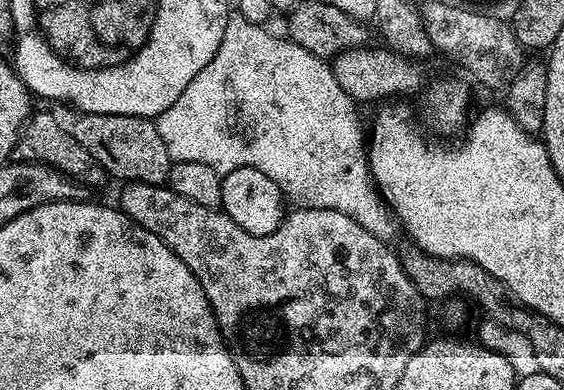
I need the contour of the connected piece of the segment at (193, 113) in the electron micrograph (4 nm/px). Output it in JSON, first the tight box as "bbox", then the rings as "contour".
{"bbox":[155,16,397,243],"contour":[[[238,16],[228,17],[225,24],[225,36],[221,36],[221,44],[213,56],[213,60],[209,60],[209,64],[205,64],[205,68],[201,68],[201,72],[197,72],[197,76],[193,76],[193,80],[189,80],[185,92],[181,92],[181,96],[177,96],[177,100],[173,100],[173,104],[169,104],[167,111],[159,115],[155,122],[157,132],[169,152],[171,161],[197,160],[197,164],[209,164],[209,168],[213,168],[220,176],[246,166],[257,168],[279,186],[284,199],[292,207],[304,210],[336,210],[357,220],[357,224],[361,224],[361,228],[365,228],[365,232],[373,232],[373,236],[377,236],[377,240],[390,243],[392,241],[391,229],[396,229],[397,223],[389,213],[387,203],[383,201],[371,181],[371,167],[367,164],[365,130],[364,127],[363,130],[359,127],[359,114],[355,111],[357,109],[355,99],[350,98],[345,92],[345,88],[341,88],[341,84],[337,84],[337,76],[332,72],[331,62],[328,59],[313,56],[313,52],[305,52],[305,48],[301,48],[301,44],[292,42],[290,37],[278,38],[277,35],[270,34],[267,29],[266,25],[258,26]]]}

